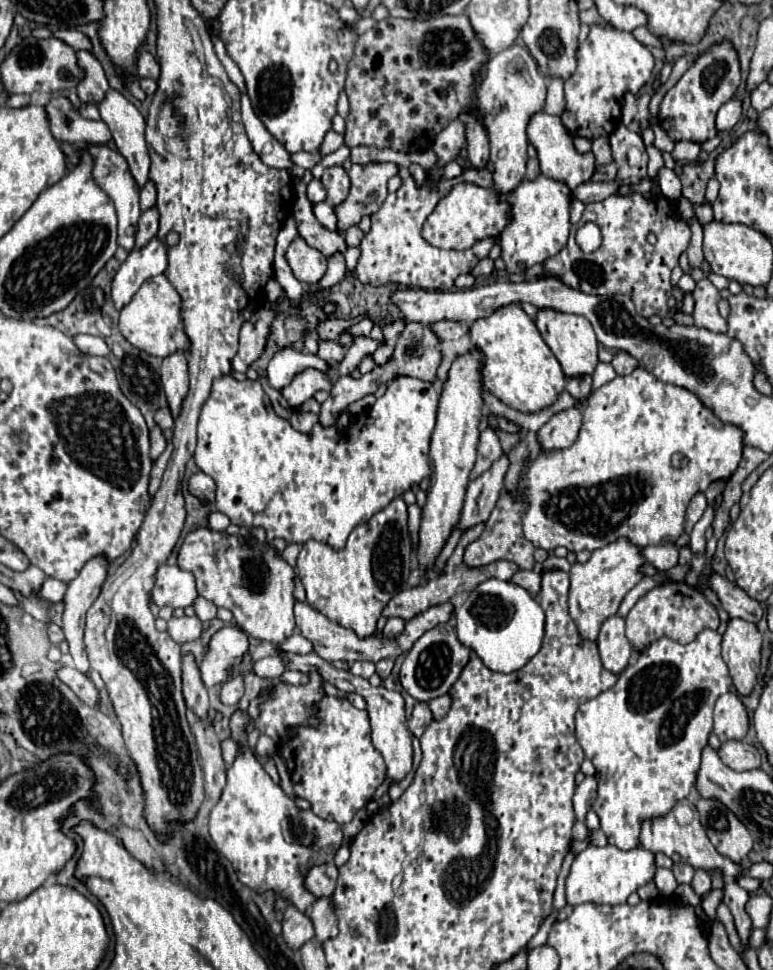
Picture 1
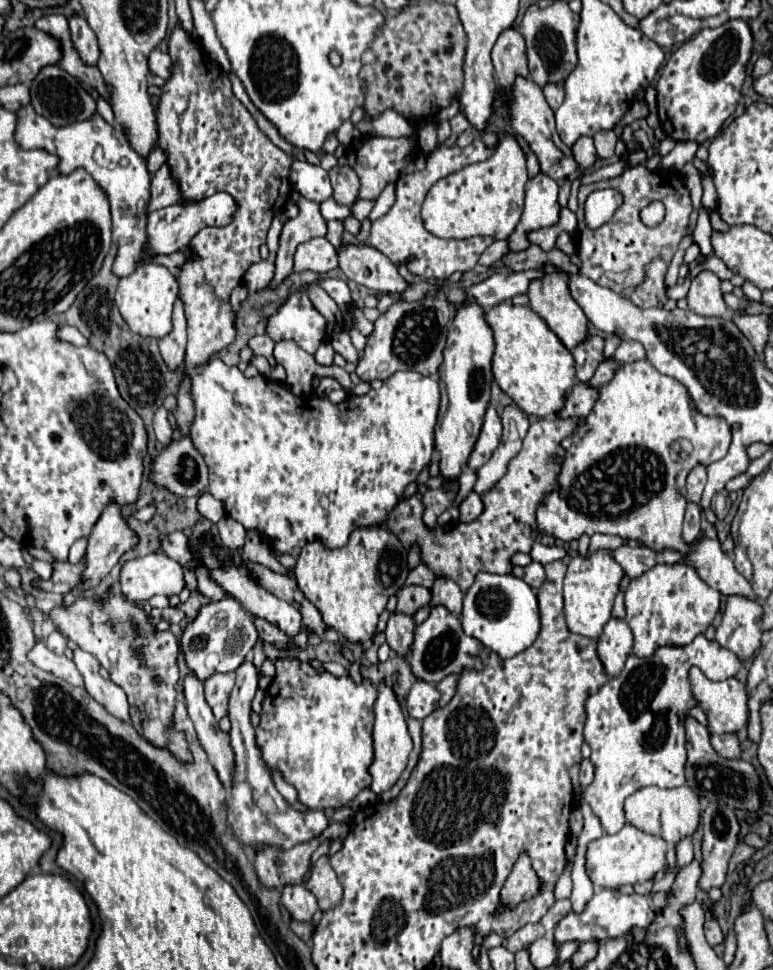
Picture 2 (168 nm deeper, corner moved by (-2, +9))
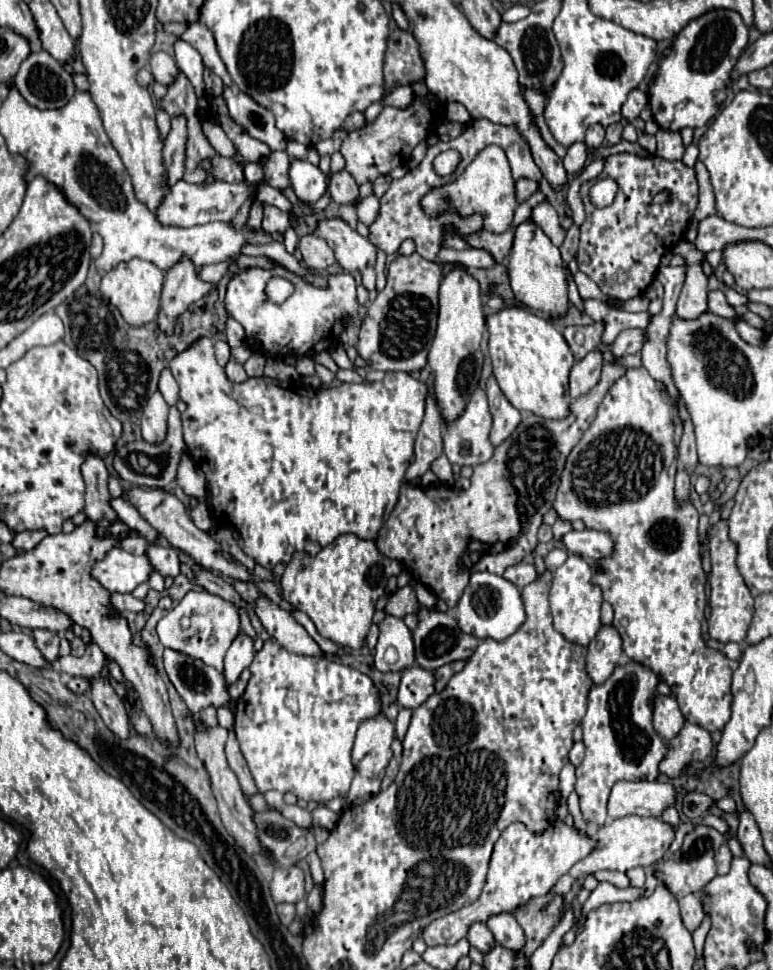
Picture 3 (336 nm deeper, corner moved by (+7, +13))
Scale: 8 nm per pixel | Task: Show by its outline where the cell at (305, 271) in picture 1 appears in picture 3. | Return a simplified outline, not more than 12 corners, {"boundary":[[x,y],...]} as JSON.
{"boundary":[[318,236],[300,240],[302,262],[326,270],[336,262],[332,248]]}

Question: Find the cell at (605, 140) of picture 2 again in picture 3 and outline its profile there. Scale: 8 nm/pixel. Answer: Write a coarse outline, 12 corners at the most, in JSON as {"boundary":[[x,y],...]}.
{"boundary":[[590,126],[584,144],[598,148],[604,142],[604,128]]}

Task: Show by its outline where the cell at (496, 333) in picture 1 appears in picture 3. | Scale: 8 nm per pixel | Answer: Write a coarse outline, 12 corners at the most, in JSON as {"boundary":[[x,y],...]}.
{"boundary":[[526,308],[486,320],[494,376],[520,412],[566,418],[572,350]]}

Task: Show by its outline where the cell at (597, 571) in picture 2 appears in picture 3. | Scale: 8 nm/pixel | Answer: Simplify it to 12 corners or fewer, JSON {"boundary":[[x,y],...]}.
{"boundary":[[570,554],[550,588],[554,628],[588,646],[600,628],[602,592],[590,564]]}

